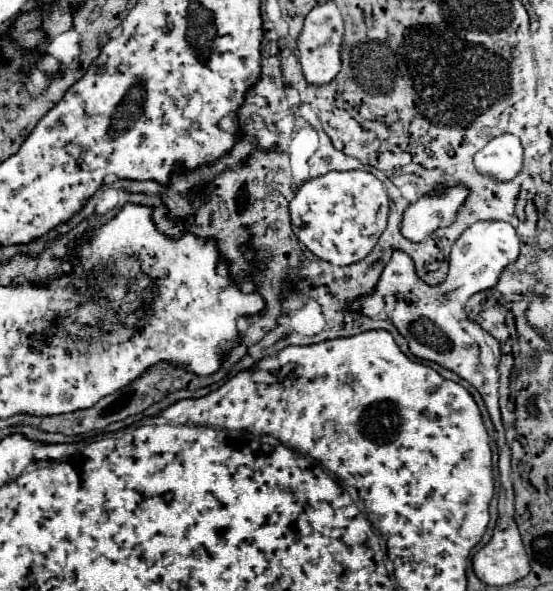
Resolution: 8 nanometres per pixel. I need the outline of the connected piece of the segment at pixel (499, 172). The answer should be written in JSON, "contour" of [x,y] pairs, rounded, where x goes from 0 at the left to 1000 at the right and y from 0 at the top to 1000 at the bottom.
{"contour":[[[924,225],[902,228],[888,235],[870,255],[863,255],[855,272],[870,296],[895,299],[899,306],[924,306],[946,283],[942,239]]]}

